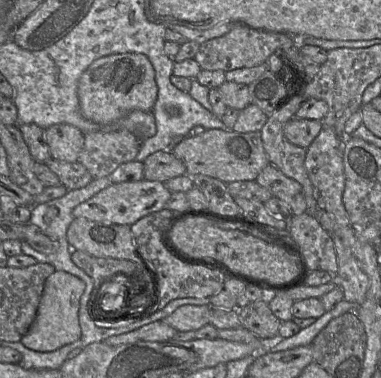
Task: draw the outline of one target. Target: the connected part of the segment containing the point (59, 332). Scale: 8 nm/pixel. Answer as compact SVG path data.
M55 270L45 281L36 318L20 342L35 351L50 352L78 341L81 338L80 300L85 287L84 281L77 276Z

